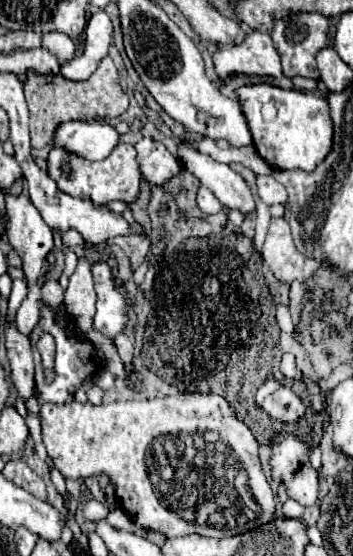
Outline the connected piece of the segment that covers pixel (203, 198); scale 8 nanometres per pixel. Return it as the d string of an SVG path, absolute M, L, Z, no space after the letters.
M204 186L198 188L196 192L196 200L198 200L198 208L204 212L204 214L218 214L222 210L222 204L220 200Z

